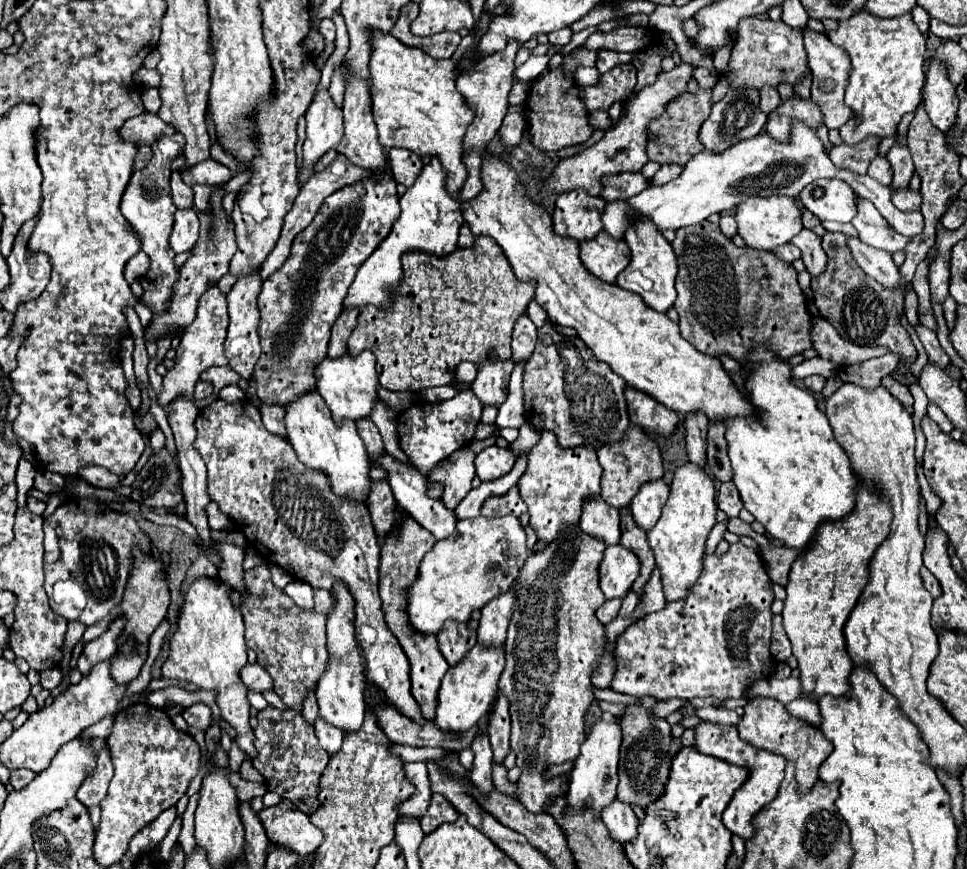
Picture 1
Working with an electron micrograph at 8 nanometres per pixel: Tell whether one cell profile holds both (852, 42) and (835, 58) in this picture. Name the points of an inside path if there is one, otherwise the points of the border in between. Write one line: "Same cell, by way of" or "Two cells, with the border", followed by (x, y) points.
Two cells, with the border (826, 34), (833, 44), (843, 47), (850, 58), (850, 74), (844, 99), (845, 104), (850, 106), (850, 111), (854, 112), (854, 117), (840, 131)

